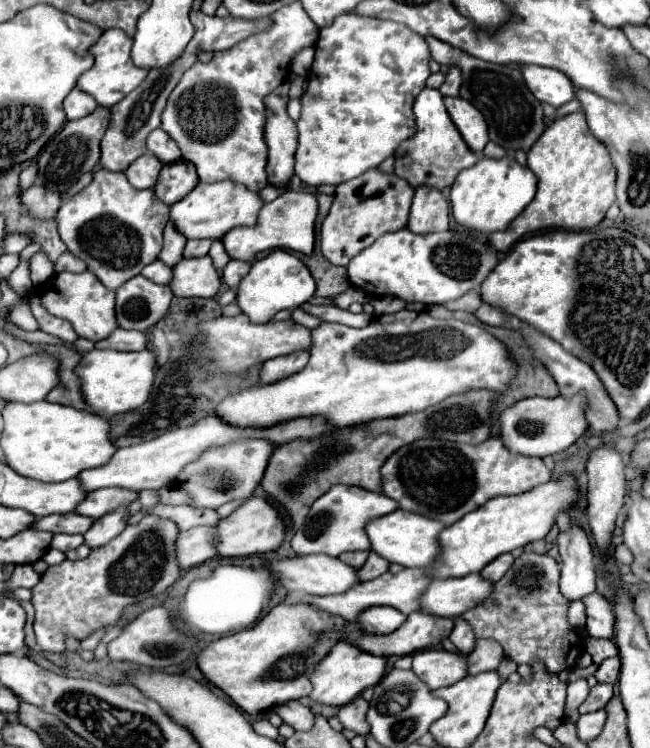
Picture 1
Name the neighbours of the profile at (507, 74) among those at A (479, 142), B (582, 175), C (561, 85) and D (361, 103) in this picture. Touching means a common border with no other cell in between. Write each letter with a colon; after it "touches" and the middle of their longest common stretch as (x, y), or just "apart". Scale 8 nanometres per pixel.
A: touches (479, 111)
B: touches (536, 141)
C: touches (527, 85)
D: touches (428, 46)

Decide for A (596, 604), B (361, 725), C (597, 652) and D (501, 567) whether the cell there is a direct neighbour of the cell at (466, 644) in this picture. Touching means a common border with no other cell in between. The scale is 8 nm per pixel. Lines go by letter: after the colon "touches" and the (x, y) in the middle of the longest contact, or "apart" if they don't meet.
A: apart
B: apart
C: apart
D: apart

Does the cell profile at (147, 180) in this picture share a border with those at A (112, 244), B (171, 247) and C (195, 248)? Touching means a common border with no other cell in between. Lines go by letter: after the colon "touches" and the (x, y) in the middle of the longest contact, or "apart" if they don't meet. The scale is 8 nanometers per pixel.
A: touches (133, 185)
B: apart
C: apart

